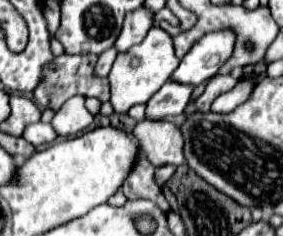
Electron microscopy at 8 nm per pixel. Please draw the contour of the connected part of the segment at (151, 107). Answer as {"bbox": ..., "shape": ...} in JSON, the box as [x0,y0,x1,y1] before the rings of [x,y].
{"bbox":[147,80,195,120],"shape":[[[169,80],[165,86],[161,86],[161,90],[157,90],[149,102],[147,102],[147,118],[151,120],[175,120],[179,118],[189,100],[191,100],[191,92],[195,86],[185,86],[179,82]]]}

